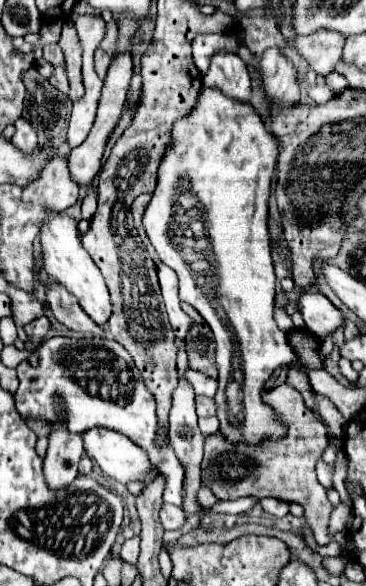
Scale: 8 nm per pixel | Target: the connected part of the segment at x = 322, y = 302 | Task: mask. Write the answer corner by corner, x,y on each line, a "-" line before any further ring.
306,292
298,300
298,310
304,316
306,328
316,336
330,336
344,324
342,312
320,292

